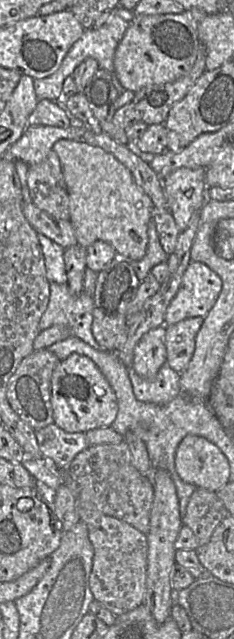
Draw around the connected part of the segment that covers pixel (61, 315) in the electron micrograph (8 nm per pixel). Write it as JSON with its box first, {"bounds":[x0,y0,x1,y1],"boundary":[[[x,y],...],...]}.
{"bounds":[39,283,103,349],"boundary":[[[50,283],[48,306],[39,322],[43,331],[54,325],[62,325],[71,331],[73,337],[83,340],[93,348],[103,349],[96,341],[93,332],[94,296],[84,291],[75,295],[67,283]]]}

